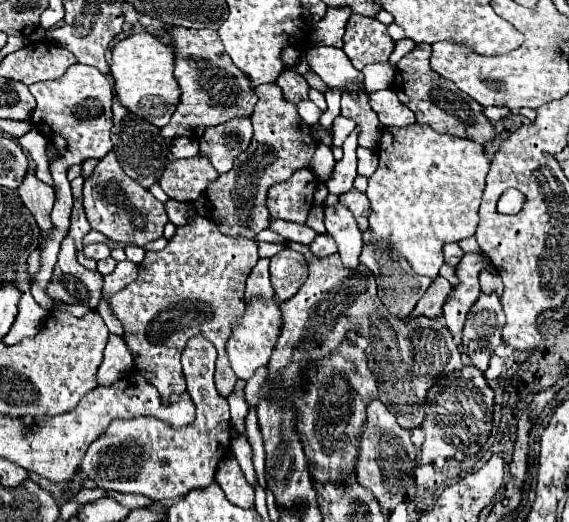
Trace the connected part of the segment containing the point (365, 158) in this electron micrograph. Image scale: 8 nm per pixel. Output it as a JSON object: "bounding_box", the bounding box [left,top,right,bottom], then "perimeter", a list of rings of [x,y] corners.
{"bounding_box":[357,146,377,177],"perimeter":[[[361,146],[357,148],[357,173],[358,175],[365,175],[371,177],[377,169],[377,153],[375,149],[367,149]]]}

